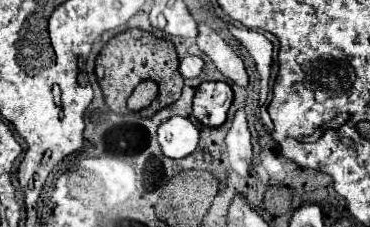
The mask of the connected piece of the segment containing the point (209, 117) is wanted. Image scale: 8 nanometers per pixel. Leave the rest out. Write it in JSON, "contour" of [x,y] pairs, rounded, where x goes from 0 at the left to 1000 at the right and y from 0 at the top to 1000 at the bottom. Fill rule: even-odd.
{"contour":[[[546,366],[524,419],[524,515],[551,559],[595,559],[627,463],[632,410],[616,366]]]}

